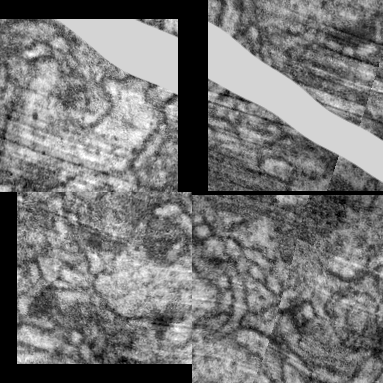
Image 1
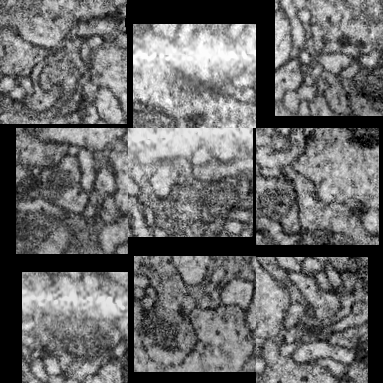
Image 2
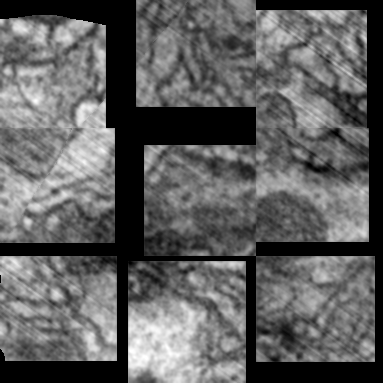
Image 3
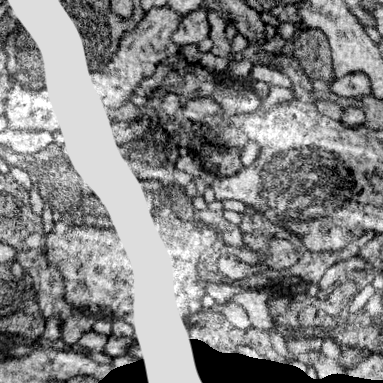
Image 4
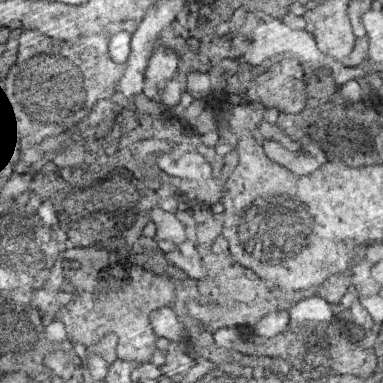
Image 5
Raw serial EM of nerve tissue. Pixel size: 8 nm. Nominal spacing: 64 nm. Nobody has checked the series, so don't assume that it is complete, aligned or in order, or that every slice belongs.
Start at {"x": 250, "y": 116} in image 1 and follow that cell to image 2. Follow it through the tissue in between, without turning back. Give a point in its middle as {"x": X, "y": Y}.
{"x": 319, "y": 107}

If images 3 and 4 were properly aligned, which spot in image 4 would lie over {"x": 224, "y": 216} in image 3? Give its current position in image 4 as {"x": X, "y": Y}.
{"x": 216, "y": 130}

